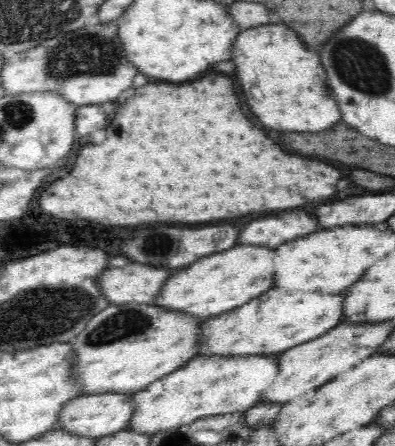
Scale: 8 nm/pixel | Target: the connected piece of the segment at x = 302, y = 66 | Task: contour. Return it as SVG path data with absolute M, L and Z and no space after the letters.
M279 21L272 22L267 25L257 26L251 29L242 29L242 42L238 42L238 58L234 58L234 64L238 66L238 78L242 82L242 90L246 94L246 100L248 104L252 106L252 112L268 126L268 128L274 128L274 130L286 130L286 132L324 132L328 128L332 128L334 124L338 124L342 120L342 112L340 112L340 106L338 106L338 100L336 100L336 94L334 90L326 84L328 80L328 74L322 66L322 58L316 54L316 52L310 52L309 46L305 39L301 37L301 34L292 26L288 26L286 23Z

